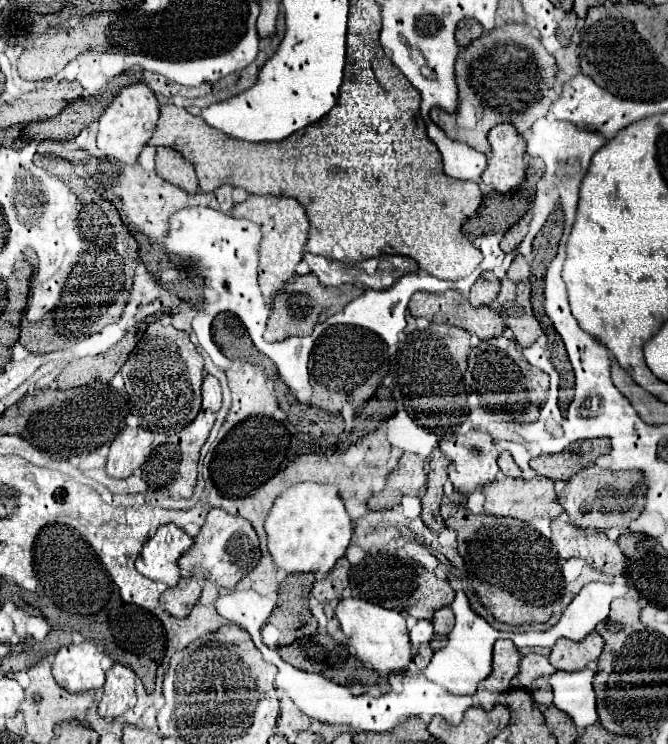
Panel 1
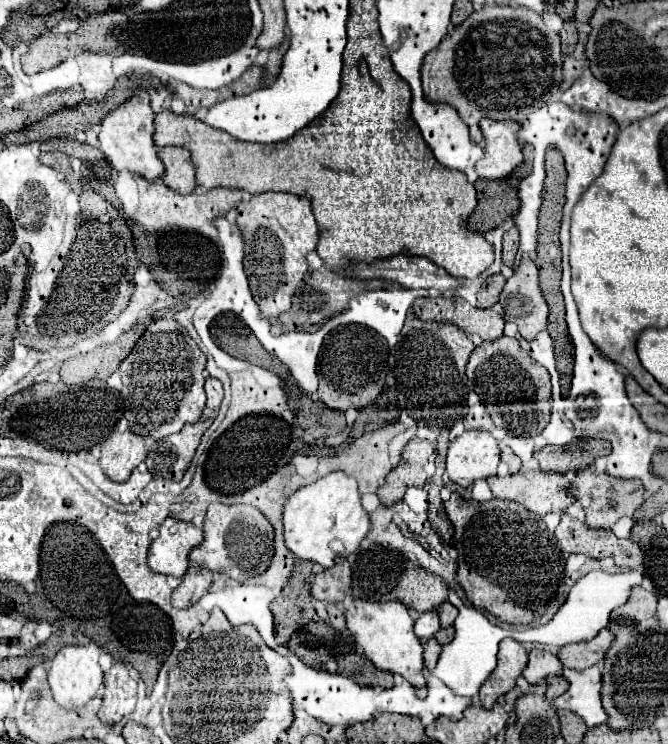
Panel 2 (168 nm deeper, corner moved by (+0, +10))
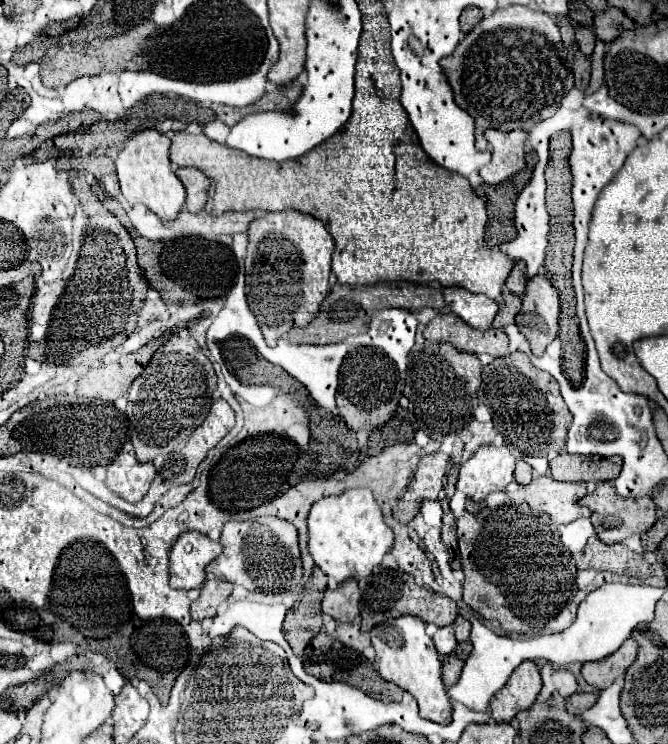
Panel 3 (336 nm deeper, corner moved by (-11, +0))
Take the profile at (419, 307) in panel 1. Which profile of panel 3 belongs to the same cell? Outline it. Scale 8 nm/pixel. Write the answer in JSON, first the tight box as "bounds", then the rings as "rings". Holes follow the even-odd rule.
{"bounds":[423,312,509,356],"rings":[[[447,312],[437,314],[425,328],[423,336],[431,342],[451,342],[455,348],[473,352],[473,354],[491,354],[491,356],[507,356],[509,354],[509,338],[501,328],[477,330],[459,320],[459,316]]]}

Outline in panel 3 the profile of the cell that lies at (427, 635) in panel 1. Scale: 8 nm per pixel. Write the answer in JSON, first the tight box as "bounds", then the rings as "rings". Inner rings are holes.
{"bounds":[433,626,457,654],"rings":[[[443,626],[443,628],[439,628],[437,632],[435,632],[435,636],[433,636],[433,642],[435,642],[435,648],[437,648],[437,652],[439,654],[451,654],[453,652],[453,648],[455,648],[455,644],[457,644],[457,640],[455,640],[455,634],[453,634],[453,626]]]}

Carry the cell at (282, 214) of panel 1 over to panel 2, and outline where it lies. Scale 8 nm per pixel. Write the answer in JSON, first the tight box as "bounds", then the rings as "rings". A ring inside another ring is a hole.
{"bounds":[238,192,318,318],"rings":[[[266,192],[252,196],[248,202],[240,202],[238,210],[238,228],[244,238],[244,272],[250,282],[250,292],[260,308],[262,318],[274,318],[282,314],[284,310],[290,308],[292,296],[296,292],[296,286],[302,282],[304,274],[308,272],[308,262],[306,254],[314,252],[316,242],[318,242],[318,226],[312,214],[312,206],[308,198],[304,196],[294,196],[294,194],[276,194],[276,192]]]}

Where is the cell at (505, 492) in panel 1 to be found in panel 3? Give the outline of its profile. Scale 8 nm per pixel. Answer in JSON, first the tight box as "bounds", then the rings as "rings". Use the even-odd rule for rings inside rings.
{"bounds":[511,476,589,524],"rings":[[[541,476],[537,480],[533,480],[527,486],[519,486],[515,492],[511,492],[511,500],[513,502],[527,502],[531,508],[549,514],[549,518],[555,524],[569,524],[577,518],[589,518],[589,510],[579,506],[579,500],[585,496],[585,484],[567,484],[567,482],[557,482],[553,478]]]}

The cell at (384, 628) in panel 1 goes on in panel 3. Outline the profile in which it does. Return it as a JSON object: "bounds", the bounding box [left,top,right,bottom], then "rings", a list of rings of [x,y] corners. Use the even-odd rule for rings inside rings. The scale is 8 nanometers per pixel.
{"bounds":[371,616,451,724],"rings":[[[401,616],[393,622],[375,626],[371,632],[371,644],[375,648],[375,666],[377,672],[403,690],[411,692],[419,702],[419,714],[427,720],[447,724],[451,720],[451,700],[441,682],[441,662],[433,640],[425,634],[425,622],[415,616]]]}

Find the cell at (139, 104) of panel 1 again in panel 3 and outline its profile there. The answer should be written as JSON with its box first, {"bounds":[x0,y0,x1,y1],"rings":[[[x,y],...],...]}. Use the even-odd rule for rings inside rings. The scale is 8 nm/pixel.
{"bounds":[117,128,185,218],"rings":[[[145,128],[135,132],[119,152],[117,160],[117,176],[121,184],[121,192],[129,202],[141,202],[159,218],[175,218],[185,202],[185,188],[179,178],[171,170],[169,162],[169,138],[161,134],[157,128]],[[165,192],[165,194],[163,194]],[[165,196],[165,198],[161,198]]]}

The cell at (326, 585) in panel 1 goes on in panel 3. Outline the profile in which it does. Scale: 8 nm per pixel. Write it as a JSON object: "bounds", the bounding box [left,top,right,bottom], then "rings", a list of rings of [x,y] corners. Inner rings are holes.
{"bounds":[323,578,361,622],"rings":[[[349,578],[341,582],[335,590],[327,588],[323,598],[323,612],[331,614],[337,622],[351,622],[359,614],[359,602],[361,602],[361,590],[357,586],[357,580]]]}

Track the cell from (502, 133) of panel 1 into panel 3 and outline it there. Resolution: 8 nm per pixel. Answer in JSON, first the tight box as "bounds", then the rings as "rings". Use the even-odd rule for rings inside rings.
{"bounds":[479,130,527,186],"rings":[[[487,130],[485,138],[493,152],[491,162],[479,172],[485,184],[491,184],[491,186],[501,184],[525,166],[523,144],[527,140],[527,132],[523,130],[513,130],[513,132]]]}

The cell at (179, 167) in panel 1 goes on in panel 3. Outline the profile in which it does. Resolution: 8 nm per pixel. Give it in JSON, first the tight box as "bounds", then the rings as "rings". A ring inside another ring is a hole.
{"bounds":[175,166,209,212],"rings":[[[191,166],[177,168],[175,174],[177,174],[177,178],[183,182],[183,186],[187,190],[185,208],[189,212],[199,212],[207,202],[207,192],[209,192],[207,176],[203,172],[199,172],[197,168],[191,168]]]}

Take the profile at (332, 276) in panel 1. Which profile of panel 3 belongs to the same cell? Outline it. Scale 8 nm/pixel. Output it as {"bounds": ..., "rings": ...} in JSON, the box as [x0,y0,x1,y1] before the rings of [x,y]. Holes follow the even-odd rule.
{"bounds":[441,288,497,328],"rings":[[[441,288],[447,306],[473,328],[489,328],[497,312],[497,302],[485,294],[473,294],[463,288]]]}

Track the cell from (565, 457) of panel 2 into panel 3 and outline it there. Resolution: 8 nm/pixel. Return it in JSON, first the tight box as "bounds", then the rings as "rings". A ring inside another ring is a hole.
{"bounds":[549,454,621,482],"rings":[[[559,454],[549,462],[551,474],[555,480],[561,482],[587,482],[587,480],[613,480],[619,474],[621,460],[605,460],[593,456],[573,456],[573,454]]]}

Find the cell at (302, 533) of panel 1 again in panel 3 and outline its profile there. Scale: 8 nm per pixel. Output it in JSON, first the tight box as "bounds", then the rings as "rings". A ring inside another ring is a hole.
{"bounds":[307,488,393,582],"rings":[[[353,488],[337,496],[321,498],[309,512],[307,528],[309,554],[313,556],[315,564],[337,582],[343,582],[347,578],[367,578],[373,568],[381,564],[385,552],[389,552],[393,544],[393,532],[383,522],[381,508],[369,488]]]}

